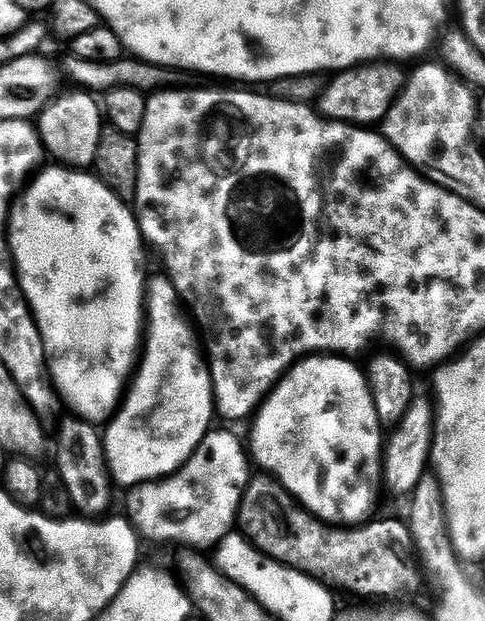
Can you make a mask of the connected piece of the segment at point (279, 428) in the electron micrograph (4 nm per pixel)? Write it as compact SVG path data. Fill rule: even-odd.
M313 355L305 359L299 360L283 376L282 380L278 382L270 391L270 396L262 402L256 416L253 418L254 430L250 433L250 441L248 437L248 452L252 458L253 464L258 465L262 469L267 469L268 472L274 476L273 480L282 488L286 489L293 497L309 513L332 525L339 527L354 527L359 523L365 522L371 516L370 512L374 509L374 500L378 497L378 485L383 484L382 480L382 463L384 460L384 433L382 437L382 424L384 418L379 412L378 403L375 400L375 393L371 388L367 374L362 373L353 365L353 360L347 359L342 355Z

